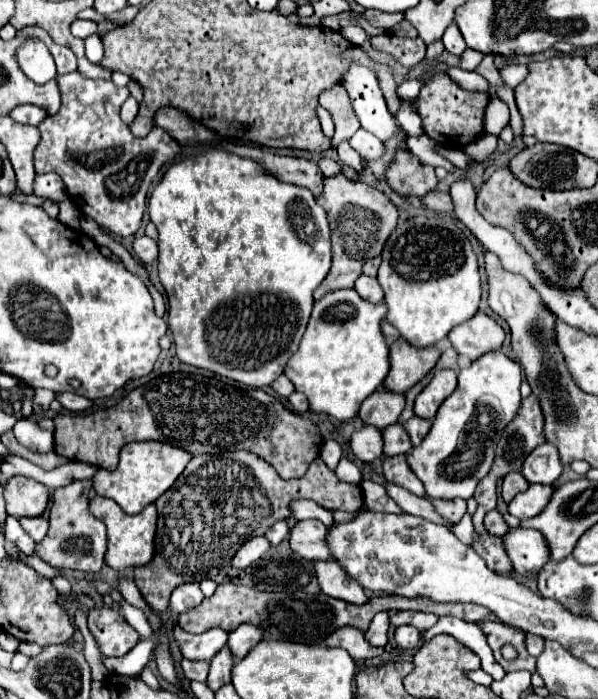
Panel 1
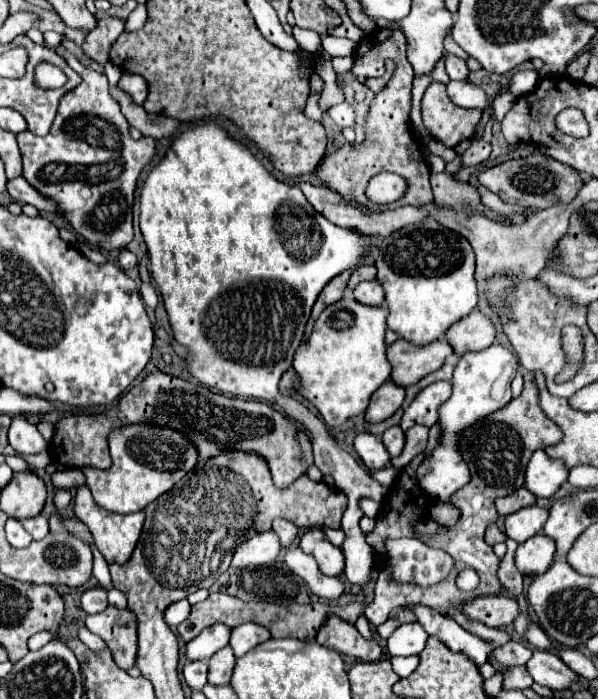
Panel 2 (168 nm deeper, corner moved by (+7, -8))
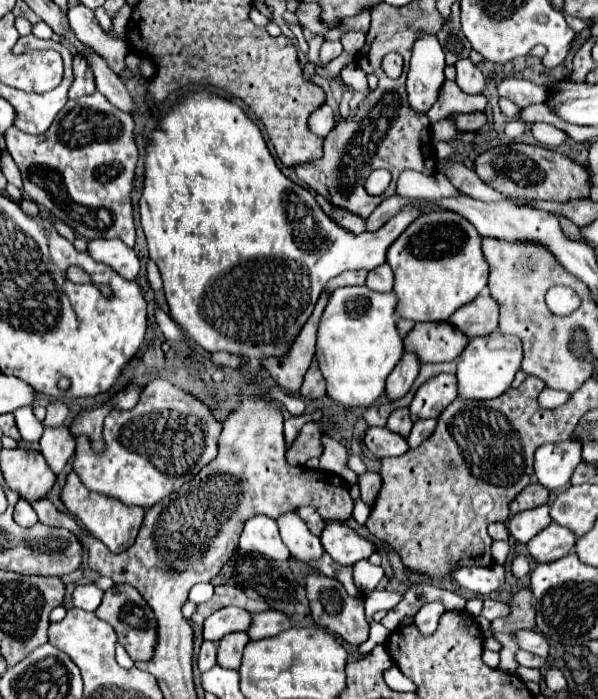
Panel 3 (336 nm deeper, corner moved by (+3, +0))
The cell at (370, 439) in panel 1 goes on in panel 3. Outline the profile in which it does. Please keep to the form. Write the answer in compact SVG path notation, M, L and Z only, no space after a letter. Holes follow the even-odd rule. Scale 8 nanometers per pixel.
M369 427L365 435L365 445L369 451L383 459L383 457L399 457L409 451L409 443L399 433L389 431L387 427Z

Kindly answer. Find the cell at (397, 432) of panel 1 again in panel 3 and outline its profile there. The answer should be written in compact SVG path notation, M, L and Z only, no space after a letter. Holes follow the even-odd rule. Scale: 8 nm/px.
M403 407L403 409L395 409L391 415L389 415L389 421L387 421L387 427L395 433L401 433L403 437L409 435L411 431L411 417L409 417L409 409Z

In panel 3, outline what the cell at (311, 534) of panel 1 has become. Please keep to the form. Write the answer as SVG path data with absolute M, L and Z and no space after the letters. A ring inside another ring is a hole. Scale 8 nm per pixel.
M327 523L321 543L339 565L355 565L361 559L369 559L377 551L373 541L361 537L357 531L341 523Z

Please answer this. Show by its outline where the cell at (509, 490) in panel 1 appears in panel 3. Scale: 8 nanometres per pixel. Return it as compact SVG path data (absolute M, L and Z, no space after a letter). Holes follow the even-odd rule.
M533 481L529 487L525 487L525 491L521 491L517 495L517 499L511 503L511 515L517 515L521 511L527 509L535 509L541 507L549 501L549 489L545 489L543 485L539 485L537 481Z

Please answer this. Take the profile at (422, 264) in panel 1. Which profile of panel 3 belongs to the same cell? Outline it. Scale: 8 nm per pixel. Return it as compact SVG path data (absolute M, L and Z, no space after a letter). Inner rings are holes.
M435 211L435 213L427 213L415 219L401 233L401 239L397 239L397 243L393 243L393 247L389 249L387 263L391 265L395 273L395 295L399 299L397 315L403 319L417 321L417 323L419 321L423 323L449 321L449 317L459 307L467 305L479 295L479 291L487 285L487 277L489 277L489 265L481 251L481 235L467 219L449 211Z

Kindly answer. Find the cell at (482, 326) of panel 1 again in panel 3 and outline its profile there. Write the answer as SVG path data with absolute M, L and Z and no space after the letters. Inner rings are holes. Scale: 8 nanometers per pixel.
M477 297L451 315L451 323L467 337L485 337L497 331L499 305L491 297Z

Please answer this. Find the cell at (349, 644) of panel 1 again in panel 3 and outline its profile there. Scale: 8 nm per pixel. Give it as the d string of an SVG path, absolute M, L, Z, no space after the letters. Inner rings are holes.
M307 573L305 575L305 591L307 591L309 607L311 607L311 617L319 627L339 635L349 645L361 645L369 639L369 623L365 619L363 597L347 595L345 587L337 579L325 577L323 573Z

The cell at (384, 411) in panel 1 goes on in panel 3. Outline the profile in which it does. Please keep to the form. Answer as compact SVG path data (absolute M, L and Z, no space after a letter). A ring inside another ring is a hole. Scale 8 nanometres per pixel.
M403 353L401 361L395 365L391 375L387 377L387 389L385 389L387 397L389 399L403 397L411 389L415 377L419 373L419 367L421 367L421 363L415 353Z

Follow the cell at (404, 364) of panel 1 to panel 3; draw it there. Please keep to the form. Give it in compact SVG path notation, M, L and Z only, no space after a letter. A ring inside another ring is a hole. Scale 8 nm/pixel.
M417 323L405 337L405 351L417 353L421 363L443 363L459 357L467 341L451 323Z

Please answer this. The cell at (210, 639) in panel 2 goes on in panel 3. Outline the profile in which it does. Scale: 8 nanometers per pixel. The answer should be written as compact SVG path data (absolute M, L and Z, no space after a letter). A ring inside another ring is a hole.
M225 607L207 617L203 627L203 639L217 643L227 633L247 631L251 627L251 613L241 607Z

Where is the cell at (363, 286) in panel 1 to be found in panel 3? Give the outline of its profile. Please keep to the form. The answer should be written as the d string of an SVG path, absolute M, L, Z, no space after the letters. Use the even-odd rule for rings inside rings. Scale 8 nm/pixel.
M385 263L385 265L369 271L365 285L373 291L379 291L379 293L391 293L393 291L393 271L391 271L391 267Z

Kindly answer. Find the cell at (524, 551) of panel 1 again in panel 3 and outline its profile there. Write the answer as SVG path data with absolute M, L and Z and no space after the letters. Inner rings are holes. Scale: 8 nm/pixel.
M551 523L549 527L545 527L545 531L537 533L527 543L527 547L535 561L547 563L547 561L557 561L559 557L565 557L567 553L571 553L571 549L575 547L575 541L577 537L573 535L573 531L557 523Z

